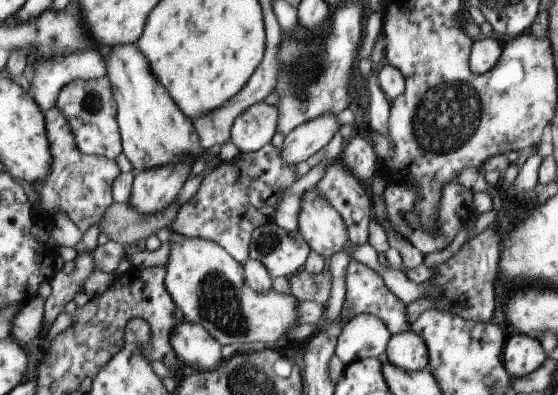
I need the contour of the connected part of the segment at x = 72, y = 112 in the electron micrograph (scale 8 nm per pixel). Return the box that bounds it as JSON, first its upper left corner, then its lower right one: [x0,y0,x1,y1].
[55,76,123,159]

